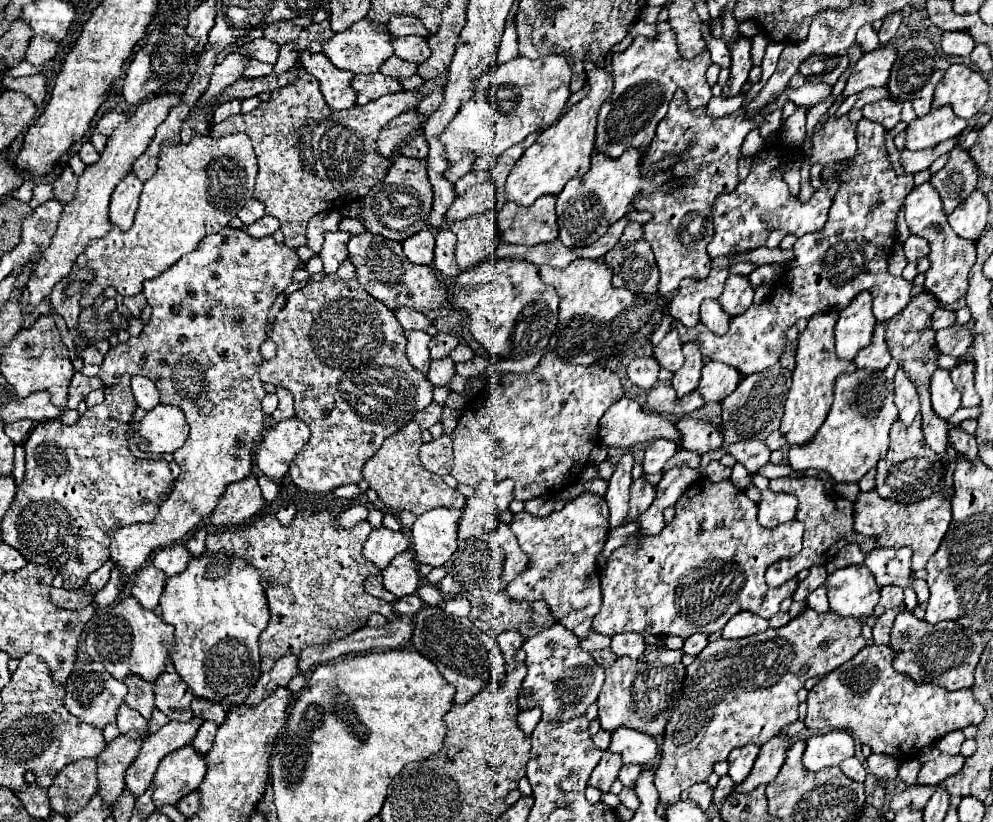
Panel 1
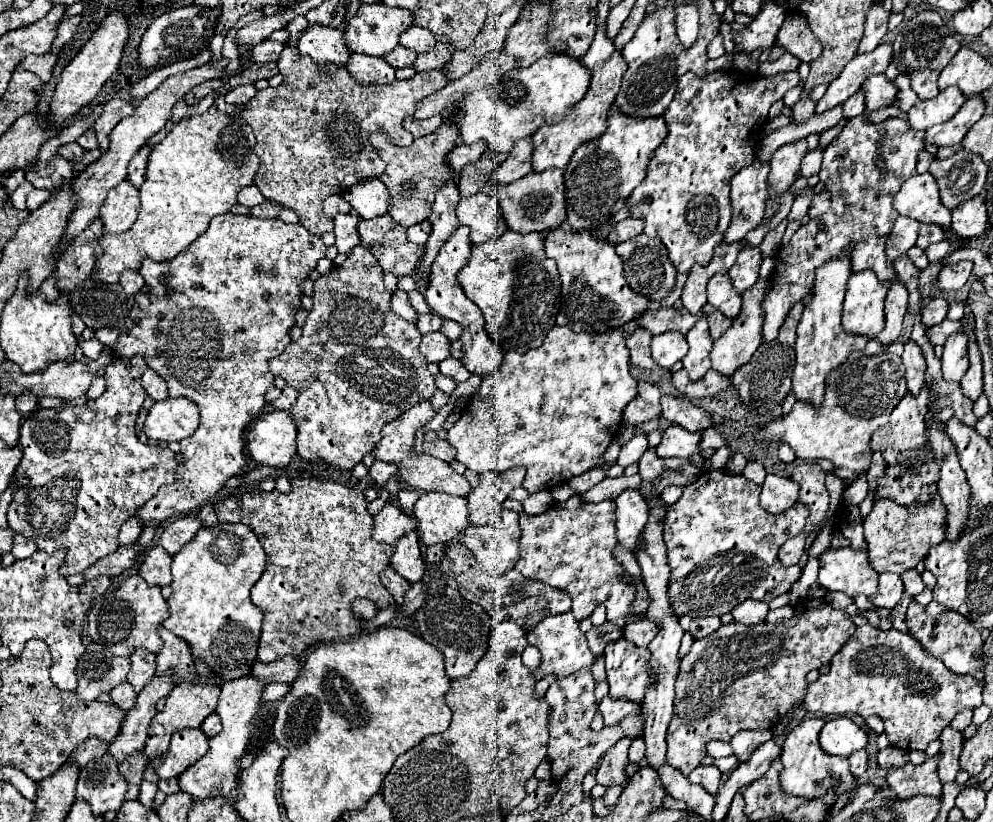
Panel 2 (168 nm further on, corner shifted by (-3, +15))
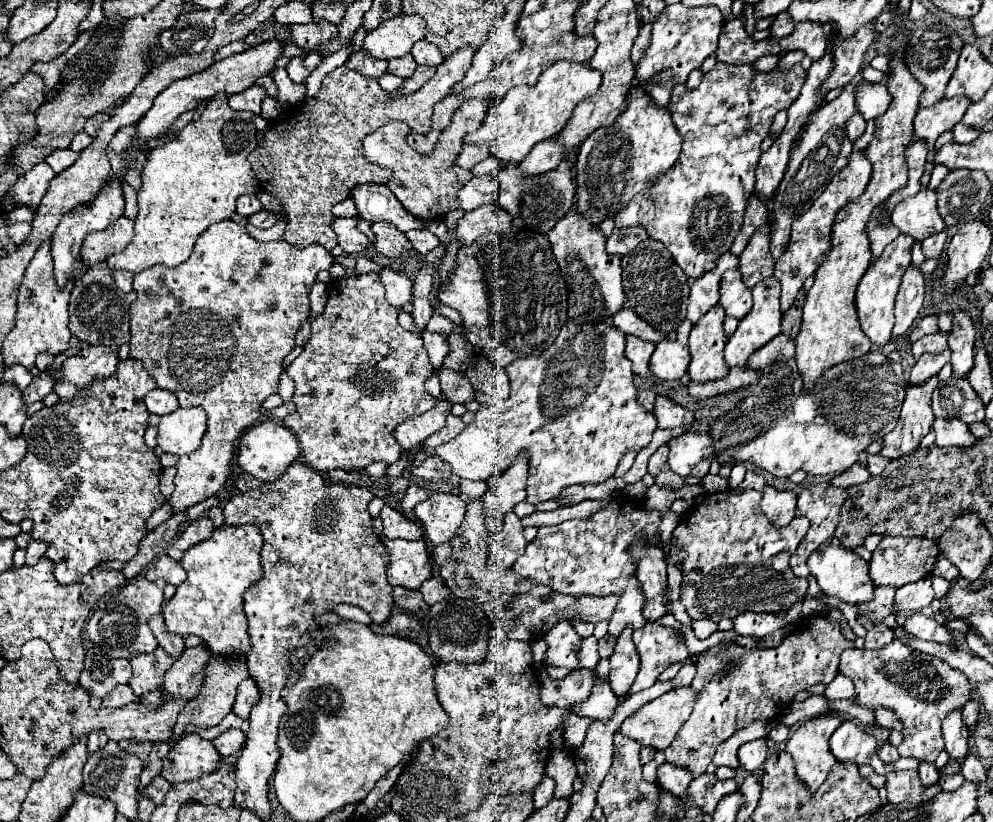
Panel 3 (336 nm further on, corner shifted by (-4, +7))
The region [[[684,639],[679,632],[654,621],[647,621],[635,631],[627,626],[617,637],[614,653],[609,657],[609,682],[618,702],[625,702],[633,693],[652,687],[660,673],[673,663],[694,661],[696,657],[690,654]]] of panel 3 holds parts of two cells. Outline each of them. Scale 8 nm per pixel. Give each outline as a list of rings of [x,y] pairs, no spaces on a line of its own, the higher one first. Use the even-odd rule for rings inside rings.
[[[647,621],[642,628],[636,629],[632,634],[632,639],[640,657],[638,676],[636,676],[628,693],[617,696],[619,703],[628,700],[633,693],[639,693],[644,689],[652,687],[652,685],[656,683],[656,679],[659,677],[660,673],[673,663],[687,663],[687,661],[690,662],[696,659],[696,657],[688,651],[688,647],[686,647],[686,643],[684,643],[685,637],[674,629],[654,621]]]
[[[627,626],[617,637],[614,653],[609,657],[609,682],[616,696],[625,695],[638,676],[640,657],[634,645],[634,629]]]

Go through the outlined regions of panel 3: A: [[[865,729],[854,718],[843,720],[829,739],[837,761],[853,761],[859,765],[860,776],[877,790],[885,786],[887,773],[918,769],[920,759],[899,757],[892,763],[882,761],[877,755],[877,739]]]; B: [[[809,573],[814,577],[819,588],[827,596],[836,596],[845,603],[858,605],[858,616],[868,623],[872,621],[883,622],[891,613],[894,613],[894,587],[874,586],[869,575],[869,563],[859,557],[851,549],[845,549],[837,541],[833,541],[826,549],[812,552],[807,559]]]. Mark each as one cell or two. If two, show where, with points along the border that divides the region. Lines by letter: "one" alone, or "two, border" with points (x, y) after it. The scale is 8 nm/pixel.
A: two, border (859, 765), (862, 763), (870, 764), (884, 776)
B: two, border (875, 586), (870, 599), (858, 605)

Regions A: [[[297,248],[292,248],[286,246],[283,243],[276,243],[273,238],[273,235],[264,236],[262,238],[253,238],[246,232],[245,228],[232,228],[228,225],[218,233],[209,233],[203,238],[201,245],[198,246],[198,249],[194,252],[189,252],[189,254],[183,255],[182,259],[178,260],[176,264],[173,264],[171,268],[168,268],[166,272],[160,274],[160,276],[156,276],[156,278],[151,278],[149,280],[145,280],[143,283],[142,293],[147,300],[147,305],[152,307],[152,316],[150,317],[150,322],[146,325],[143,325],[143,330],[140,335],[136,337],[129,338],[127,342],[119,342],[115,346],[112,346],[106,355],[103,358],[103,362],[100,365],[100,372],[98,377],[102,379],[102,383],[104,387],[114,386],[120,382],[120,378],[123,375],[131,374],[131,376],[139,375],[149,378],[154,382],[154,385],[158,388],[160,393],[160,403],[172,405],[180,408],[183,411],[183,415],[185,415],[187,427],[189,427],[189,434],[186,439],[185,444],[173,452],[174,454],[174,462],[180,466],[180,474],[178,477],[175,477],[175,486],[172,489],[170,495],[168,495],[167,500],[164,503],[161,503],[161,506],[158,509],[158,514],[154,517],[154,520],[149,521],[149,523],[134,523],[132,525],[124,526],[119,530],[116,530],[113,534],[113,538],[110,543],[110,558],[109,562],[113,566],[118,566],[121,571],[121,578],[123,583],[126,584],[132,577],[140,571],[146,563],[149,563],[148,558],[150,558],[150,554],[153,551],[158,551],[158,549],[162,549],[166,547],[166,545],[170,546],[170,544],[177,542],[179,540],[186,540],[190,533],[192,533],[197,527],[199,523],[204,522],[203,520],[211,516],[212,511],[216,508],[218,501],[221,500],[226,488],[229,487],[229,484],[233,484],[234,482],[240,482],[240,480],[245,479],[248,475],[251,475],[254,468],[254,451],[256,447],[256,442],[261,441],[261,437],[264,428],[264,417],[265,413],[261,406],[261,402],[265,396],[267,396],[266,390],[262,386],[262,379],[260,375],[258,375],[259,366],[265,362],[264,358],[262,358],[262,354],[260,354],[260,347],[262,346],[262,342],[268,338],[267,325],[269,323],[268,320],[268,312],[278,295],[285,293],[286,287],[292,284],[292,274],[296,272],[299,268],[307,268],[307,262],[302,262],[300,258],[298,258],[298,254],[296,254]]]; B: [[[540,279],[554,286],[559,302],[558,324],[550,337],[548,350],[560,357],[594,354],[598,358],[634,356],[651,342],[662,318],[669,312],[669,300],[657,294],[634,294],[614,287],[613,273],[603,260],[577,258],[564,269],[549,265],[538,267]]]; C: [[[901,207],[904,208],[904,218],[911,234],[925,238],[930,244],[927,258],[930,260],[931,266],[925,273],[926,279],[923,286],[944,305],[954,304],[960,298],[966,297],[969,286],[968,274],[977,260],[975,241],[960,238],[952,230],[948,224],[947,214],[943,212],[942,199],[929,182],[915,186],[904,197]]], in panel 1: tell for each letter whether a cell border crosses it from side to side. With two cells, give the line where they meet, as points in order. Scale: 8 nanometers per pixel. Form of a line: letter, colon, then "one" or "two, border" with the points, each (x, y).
A: one
B: one
C: one

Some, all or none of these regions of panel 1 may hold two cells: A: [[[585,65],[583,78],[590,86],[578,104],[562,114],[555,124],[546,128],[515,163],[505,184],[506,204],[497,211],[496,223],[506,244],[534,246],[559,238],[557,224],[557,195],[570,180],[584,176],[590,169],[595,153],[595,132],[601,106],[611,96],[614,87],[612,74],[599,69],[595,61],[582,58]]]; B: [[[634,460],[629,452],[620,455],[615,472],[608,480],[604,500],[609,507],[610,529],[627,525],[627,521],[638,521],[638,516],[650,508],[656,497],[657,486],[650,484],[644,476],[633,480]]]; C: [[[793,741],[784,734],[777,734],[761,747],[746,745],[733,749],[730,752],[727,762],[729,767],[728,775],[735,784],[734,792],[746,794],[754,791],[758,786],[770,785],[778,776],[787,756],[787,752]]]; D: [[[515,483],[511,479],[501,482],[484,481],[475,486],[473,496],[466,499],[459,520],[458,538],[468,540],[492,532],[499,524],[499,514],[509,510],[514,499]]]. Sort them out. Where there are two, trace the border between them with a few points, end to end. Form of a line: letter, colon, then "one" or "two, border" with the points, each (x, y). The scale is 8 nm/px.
A: two, border (556, 196), (551, 194), (541, 195), (528, 206), (520, 206), (516, 202), (507, 201)
B: two, border (633, 480), (629, 487), (627, 520)
C: two, border (760, 747), (749, 774), (739, 784), (735, 785)
D: one

